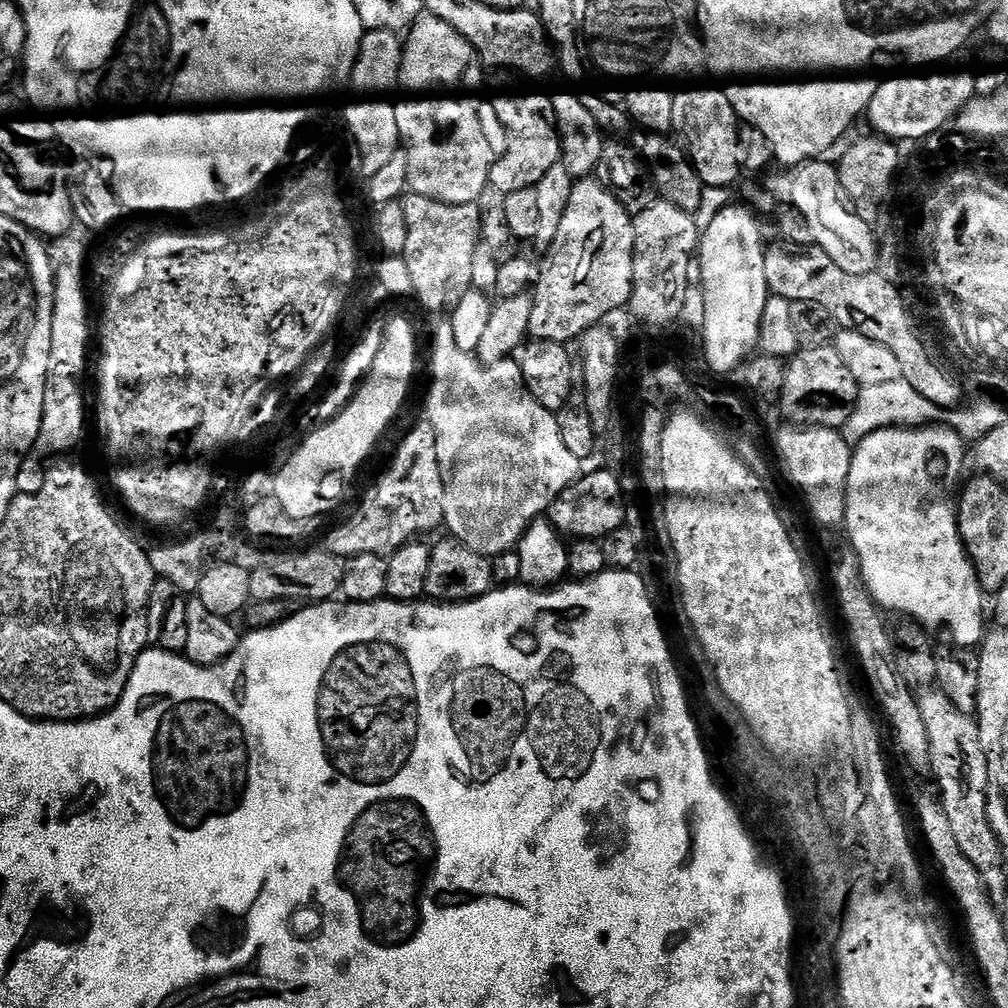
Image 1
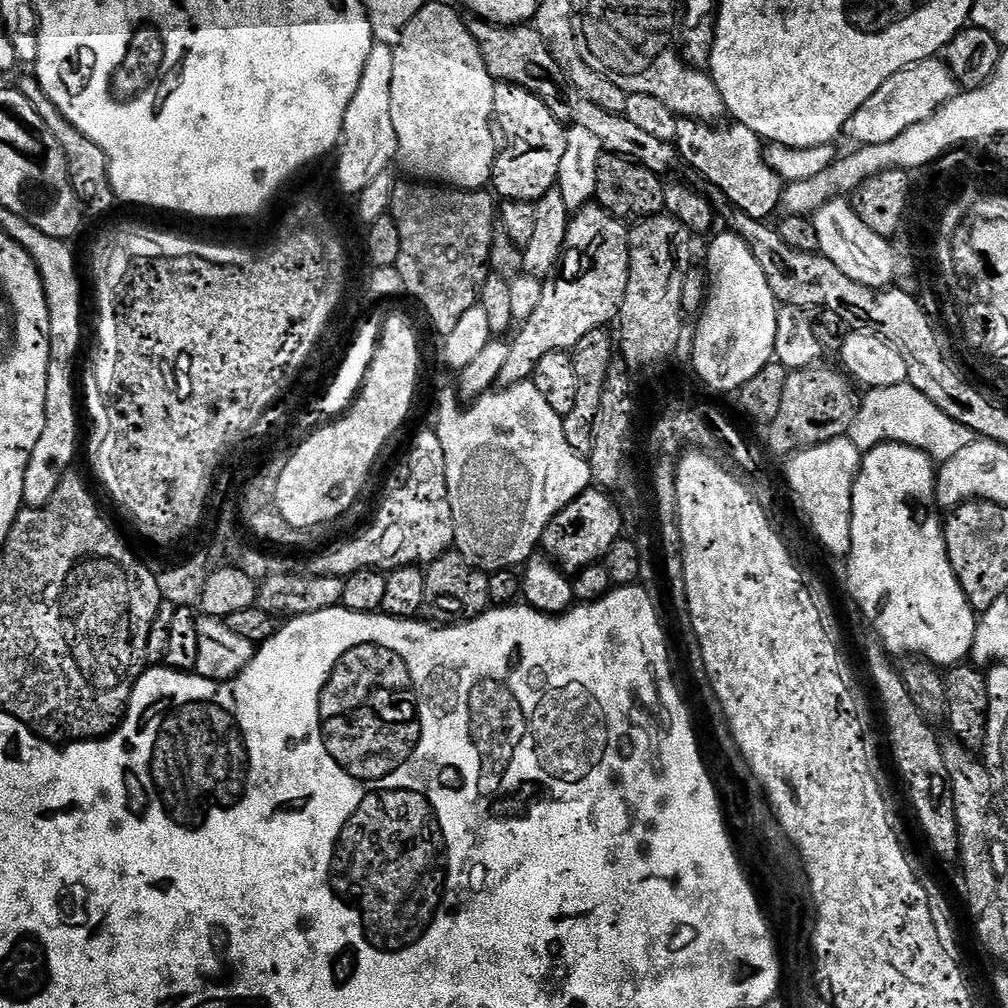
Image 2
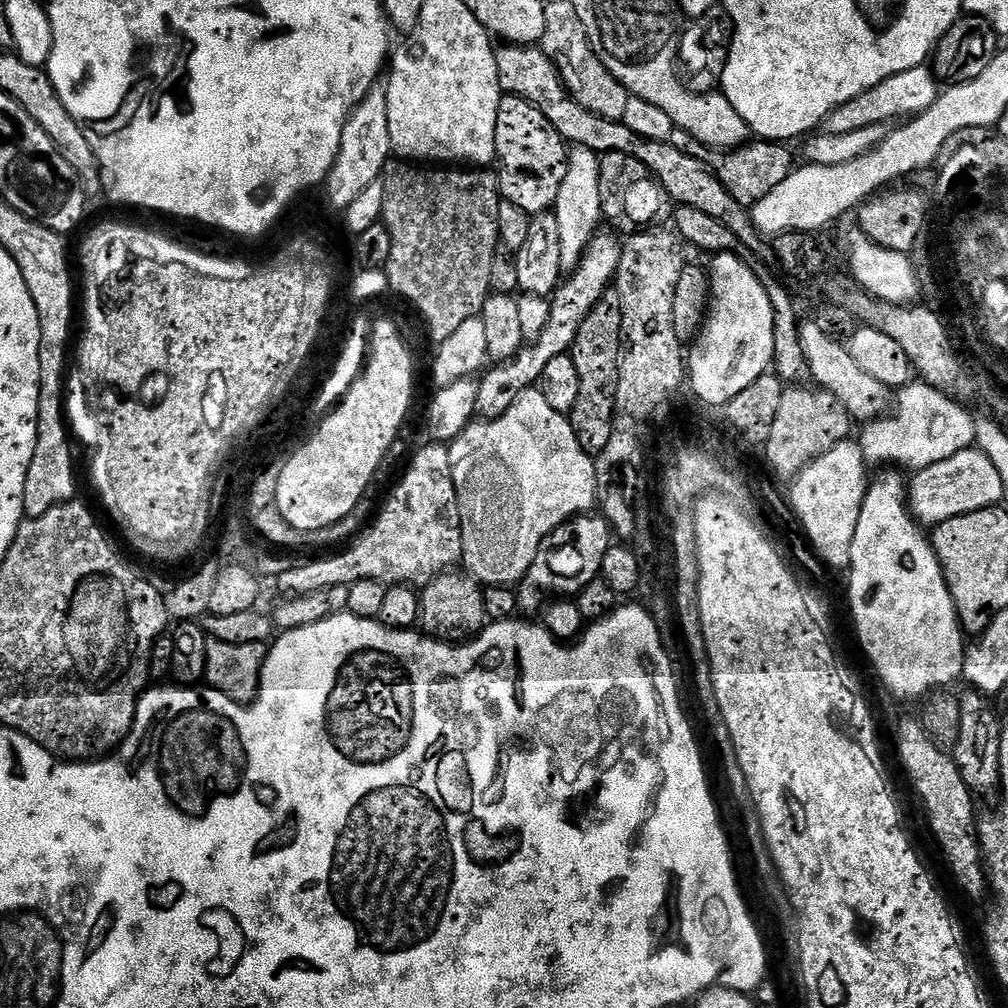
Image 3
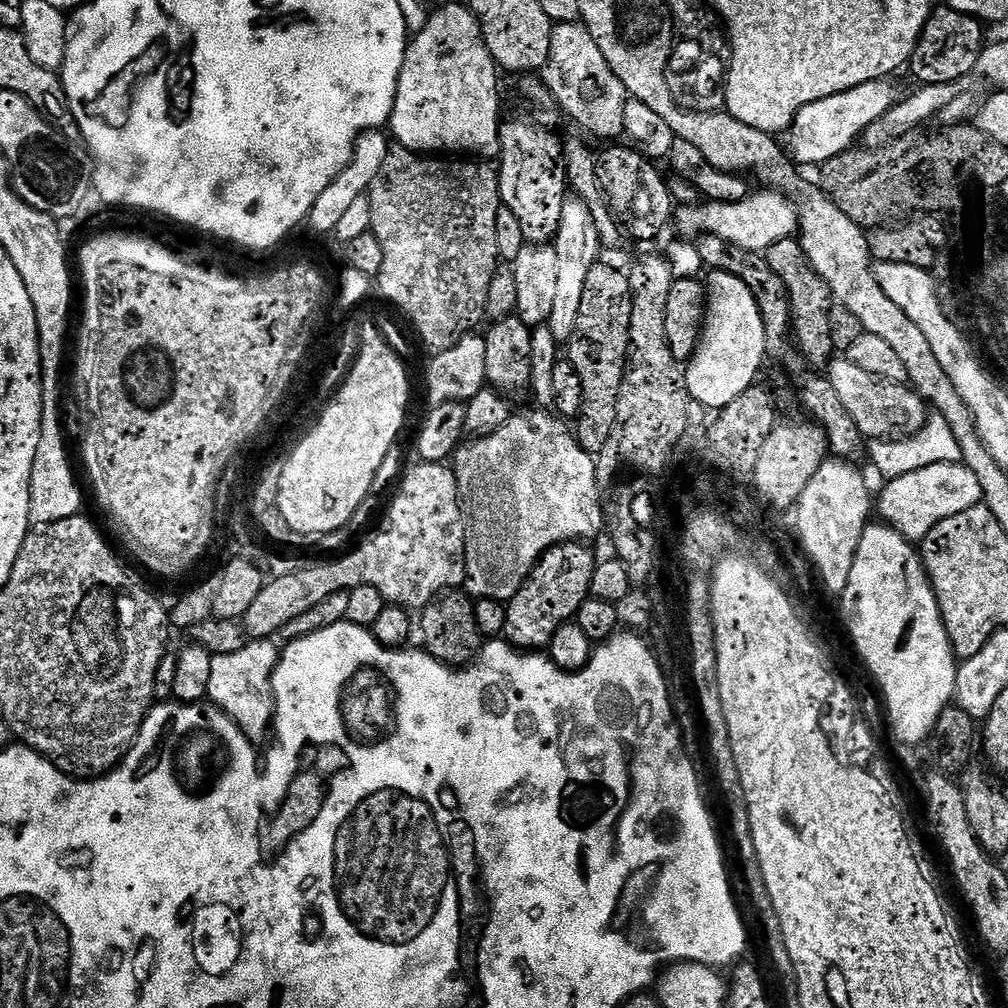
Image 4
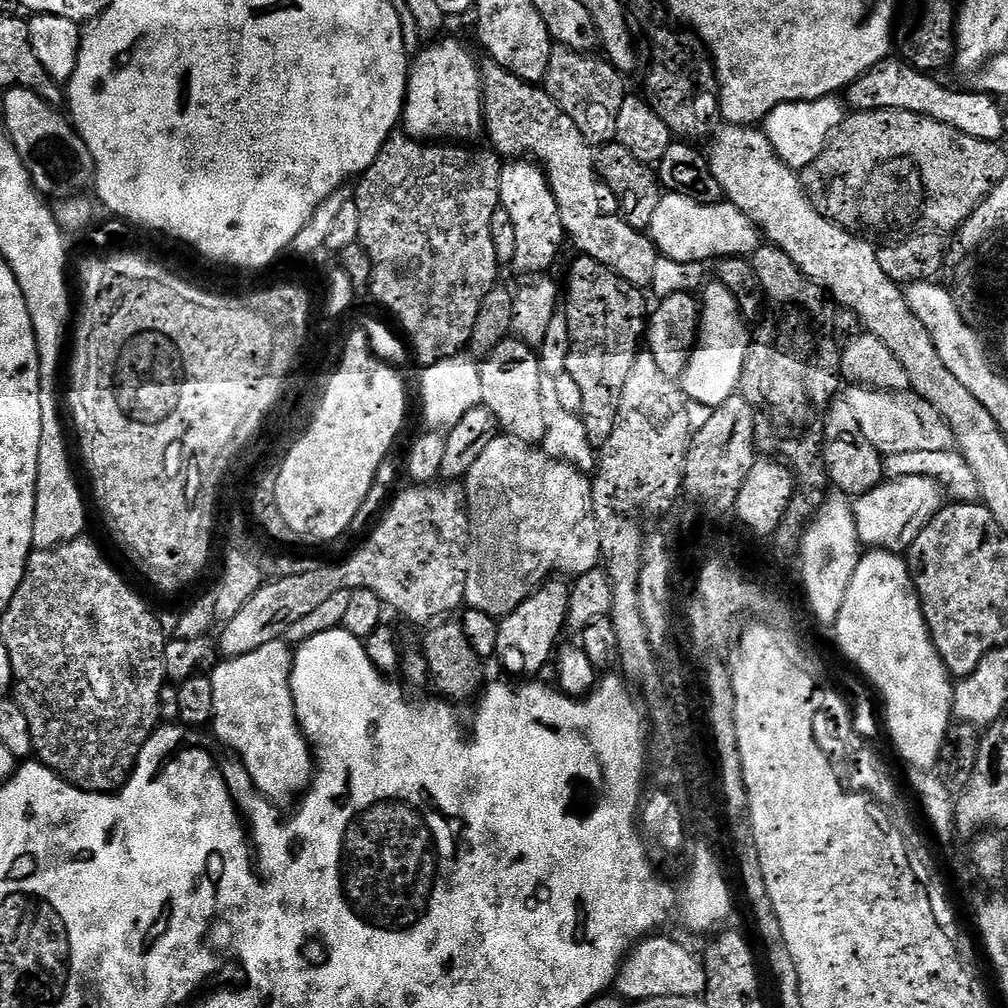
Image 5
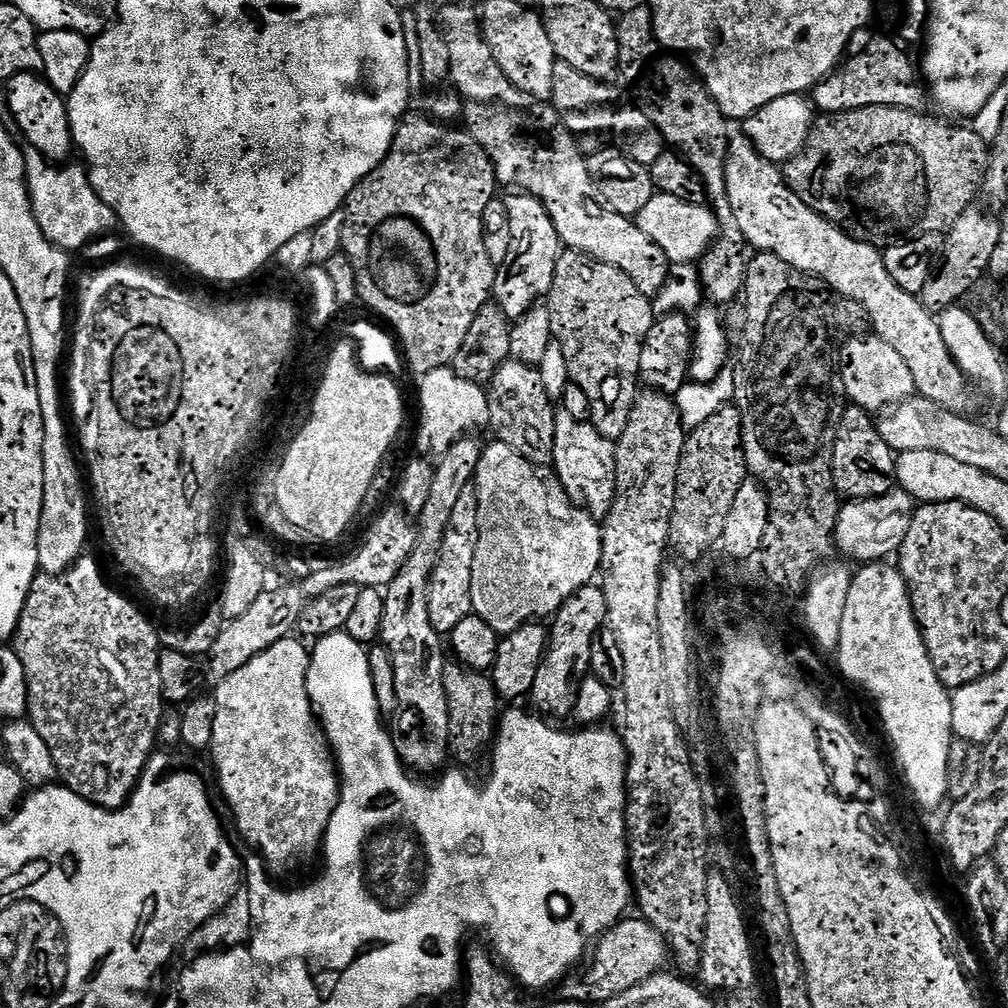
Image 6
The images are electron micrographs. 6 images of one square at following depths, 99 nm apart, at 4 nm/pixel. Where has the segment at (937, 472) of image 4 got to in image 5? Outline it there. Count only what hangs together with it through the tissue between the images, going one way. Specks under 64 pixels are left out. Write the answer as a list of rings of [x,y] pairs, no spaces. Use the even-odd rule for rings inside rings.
[[[904,476],[900,480],[885,479],[877,488],[859,497],[852,509],[861,545],[872,550],[907,553],[914,538],[922,534],[926,522],[930,522],[932,515],[940,511],[945,500],[945,489],[928,476]]]

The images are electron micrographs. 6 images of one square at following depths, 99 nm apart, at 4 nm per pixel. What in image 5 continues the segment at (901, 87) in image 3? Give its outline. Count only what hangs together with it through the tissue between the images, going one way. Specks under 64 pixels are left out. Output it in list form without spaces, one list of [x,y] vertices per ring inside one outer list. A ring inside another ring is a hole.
[[[839,95],[823,96],[817,100],[791,100],[785,104],[779,104],[772,115],[763,121],[762,130],[774,146],[774,154],[778,154],[780,161],[786,167],[793,170],[803,170],[824,147],[833,132],[839,128],[846,115],[846,104]]]

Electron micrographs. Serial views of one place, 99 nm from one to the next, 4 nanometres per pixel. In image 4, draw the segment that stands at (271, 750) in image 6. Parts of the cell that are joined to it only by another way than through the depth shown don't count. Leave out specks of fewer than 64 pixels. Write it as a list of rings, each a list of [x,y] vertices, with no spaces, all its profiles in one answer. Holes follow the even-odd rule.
[[[253,639],[235,654],[213,656],[210,666],[210,690],[207,699],[248,735],[253,742],[260,742],[264,735],[269,735],[276,714],[276,699],[272,693],[272,672],[280,663],[281,649],[276,648],[277,641]]]

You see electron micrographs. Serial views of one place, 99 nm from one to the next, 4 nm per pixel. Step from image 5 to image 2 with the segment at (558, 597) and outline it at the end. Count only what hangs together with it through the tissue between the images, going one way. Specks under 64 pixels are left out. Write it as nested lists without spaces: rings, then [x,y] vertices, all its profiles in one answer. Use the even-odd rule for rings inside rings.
[[[590,486],[570,506],[563,508],[546,526],[542,541],[543,555],[555,562],[563,572],[575,574],[586,566],[598,564],[608,555],[612,543],[620,537],[622,514],[620,505],[605,489]]]

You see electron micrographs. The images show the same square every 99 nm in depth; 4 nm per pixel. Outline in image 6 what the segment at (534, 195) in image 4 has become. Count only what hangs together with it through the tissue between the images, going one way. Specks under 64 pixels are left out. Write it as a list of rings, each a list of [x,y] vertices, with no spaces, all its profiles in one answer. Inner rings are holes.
[[[527,194],[503,197],[506,214],[510,214],[510,251],[496,269],[496,281],[492,287],[494,303],[508,315],[509,321],[521,320],[531,308],[537,307],[547,297],[554,282],[554,270],[562,251],[558,238],[558,230],[554,230],[554,222],[550,222],[550,214],[546,214],[546,206],[538,198]]]

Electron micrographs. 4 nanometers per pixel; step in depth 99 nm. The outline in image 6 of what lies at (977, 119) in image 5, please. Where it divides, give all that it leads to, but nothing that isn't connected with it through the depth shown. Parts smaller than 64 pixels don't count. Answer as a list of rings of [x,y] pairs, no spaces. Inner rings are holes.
[[[888,36],[874,37],[861,52],[853,51],[822,83],[811,89],[810,99],[815,111],[827,114],[862,110],[866,106],[894,106],[924,112],[930,104],[930,92],[918,71],[917,61],[915,64],[903,52],[905,49],[893,40]]]

